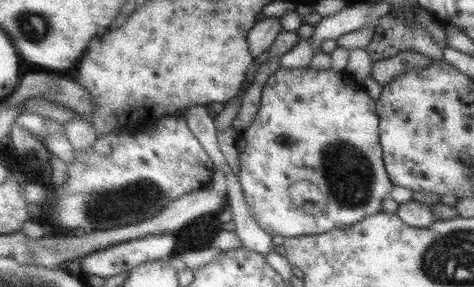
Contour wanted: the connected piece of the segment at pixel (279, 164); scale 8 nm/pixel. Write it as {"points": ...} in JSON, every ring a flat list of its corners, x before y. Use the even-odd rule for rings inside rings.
{"points":[[279,68,267,80,254,121,239,132,240,185,247,204,260,227,285,238,318,235,346,229,361,219,383,210,383,201,395,186,388,175,380,145,376,100,346,71,308,68],[310,181,318,189,318,211,298,211,292,199,292,185]]}

